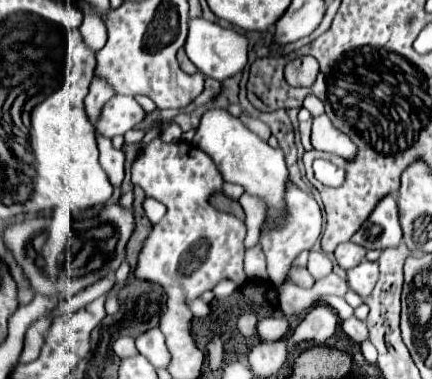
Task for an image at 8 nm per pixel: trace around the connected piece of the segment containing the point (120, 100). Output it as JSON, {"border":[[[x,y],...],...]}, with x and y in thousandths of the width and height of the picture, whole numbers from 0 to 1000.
{"border":[[[266,251],[262,261],[252,261],[243,272],[225,335],[243,361],[289,356],[299,340],[322,330],[336,309],[340,309],[340,298],[308,256]]]}

